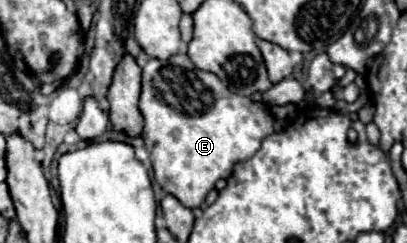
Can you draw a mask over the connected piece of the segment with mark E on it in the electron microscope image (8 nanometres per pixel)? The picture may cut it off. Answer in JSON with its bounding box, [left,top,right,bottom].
[139,53,274,207]

